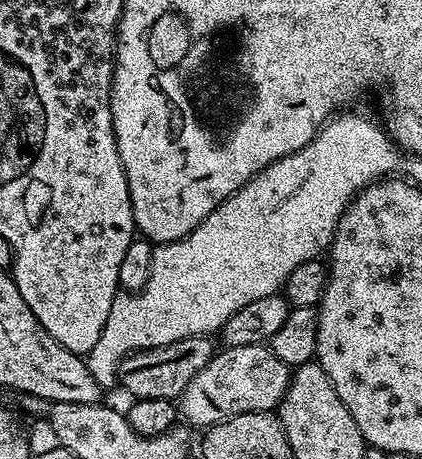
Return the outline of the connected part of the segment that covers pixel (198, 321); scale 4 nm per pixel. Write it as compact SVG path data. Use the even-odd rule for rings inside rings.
M341 112L330 118L321 127L320 132L315 135L313 141L308 142L299 152L283 156L279 161L271 163L267 169L260 170L247 185L239 188L226 202L220 202L187 236L183 236L178 242L163 242L152 247L153 255L149 258L149 279L146 280L141 294L118 293L117 299L111 304L111 312L107 315L107 324L103 324L103 333L99 336L98 342L95 343L95 348L91 348L88 352L89 371L99 385L103 388L116 387L119 382L121 362L130 354L136 354L138 350L154 350L160 346L175 344L179 340L216 335L221 327L227 324L227 320L231 320L231 316L235 316L235 312L247 308L247 304L252 304L254 300L263 300L263 296L278 293L284 287L287 276L291 276L291 272L295 272L295 268L299 268L299 264L307 264L320 259L328 251L333 242L333 234L337 231L339 220L349 203L357 197L358 192L372 182L379 182L382 178L396 175L400 171L397 169L400 168L401 157L403 157L402 151L390 138L388 129L378 119L377 123L375 119L368 118L365 114L345 113L349 112Z

